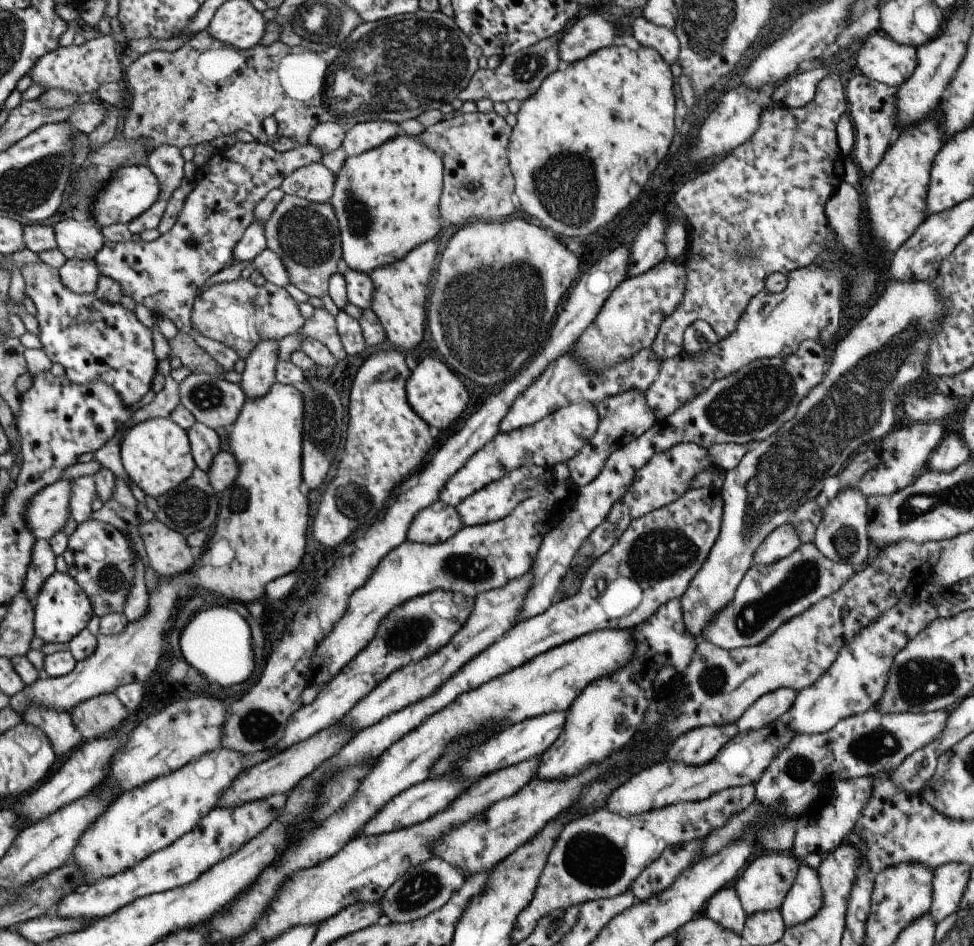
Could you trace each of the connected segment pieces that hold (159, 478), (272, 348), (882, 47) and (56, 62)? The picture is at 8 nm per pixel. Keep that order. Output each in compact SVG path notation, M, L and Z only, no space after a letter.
M169 417L147 419L129 428L120 442L120 462L130 482L154 499L189 479L196 467L185 430Z
M277 341L258 342L243 359L245 365L238 385L245 399L261 398L274 383L277 347Z
M877 31L865 38L853 66L867 78L898 87L911 76L915 65L915 47L897 44Z
M103 35L96 39L85 41L80 46L69 45L57 47L49 53L40 56L28 72L31 84L39 84L43 88L59 88L72 95L97 92L102 84L121 80L119 67L120 41L113 35Z

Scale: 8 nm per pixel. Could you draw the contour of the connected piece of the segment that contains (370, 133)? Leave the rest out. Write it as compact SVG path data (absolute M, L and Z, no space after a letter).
M369 121L357 123L346 130L340 148L347 157L354 157L366 150L381 146L401 133L398 123Z

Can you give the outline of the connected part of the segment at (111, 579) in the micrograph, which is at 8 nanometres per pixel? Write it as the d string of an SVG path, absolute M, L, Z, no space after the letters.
M89 519L79 523L67 538L67 546L61 554L67 564L66 573L87 595L94 616L122 614L134 576L133 554L124 534L110 524Z

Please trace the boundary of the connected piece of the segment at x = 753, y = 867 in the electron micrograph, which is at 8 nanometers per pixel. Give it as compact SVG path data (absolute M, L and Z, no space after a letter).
M764 852L761 856L751 859L747 863L747 867L739 872L731 884L746 916L756 912L778 909L793 884L797 869L797 862L790 852Z

